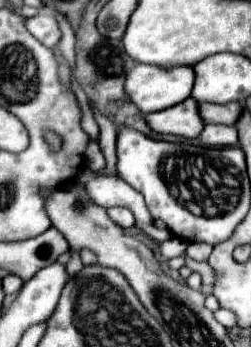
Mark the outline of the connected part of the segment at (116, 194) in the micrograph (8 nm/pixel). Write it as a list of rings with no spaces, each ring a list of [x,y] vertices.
[[[83,170],[77,174],[77,182],[81,182],[87,190],[87,194],[91,196],[91,200],[103,208],[113,208],[113,206],[125,206],[133,212],[135,216],[135,226],[151,236],[157,242],[165,242],[171,240],[171,232],[169,230],[159,230],[153,226],[153,218],[147,212],[145,200],[143,196],[139,196],[139,192],[135,192],[133,188],[129,188],[127,182],[123,182],[117,176],[95,176],[95,172],[91,170]]]

